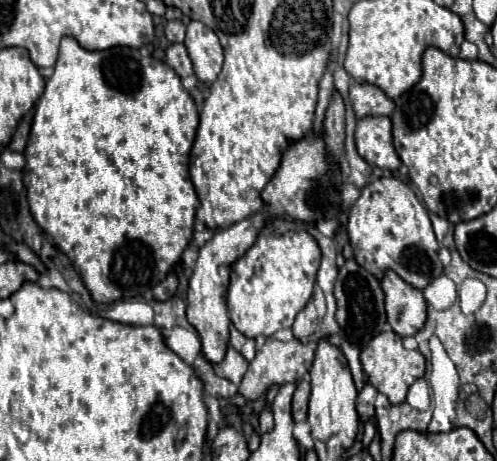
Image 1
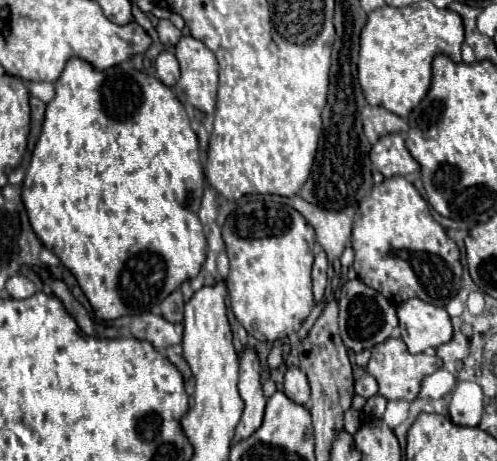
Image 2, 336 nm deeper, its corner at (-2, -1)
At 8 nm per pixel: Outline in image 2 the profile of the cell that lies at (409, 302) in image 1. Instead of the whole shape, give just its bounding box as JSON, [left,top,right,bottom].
[397,299,453,353]

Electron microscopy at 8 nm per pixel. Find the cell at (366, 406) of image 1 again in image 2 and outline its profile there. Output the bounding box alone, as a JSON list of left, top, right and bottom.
[355,373,377,399]

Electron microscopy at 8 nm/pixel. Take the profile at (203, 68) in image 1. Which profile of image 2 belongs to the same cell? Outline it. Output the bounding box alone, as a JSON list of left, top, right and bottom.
[175,37,217,113]

